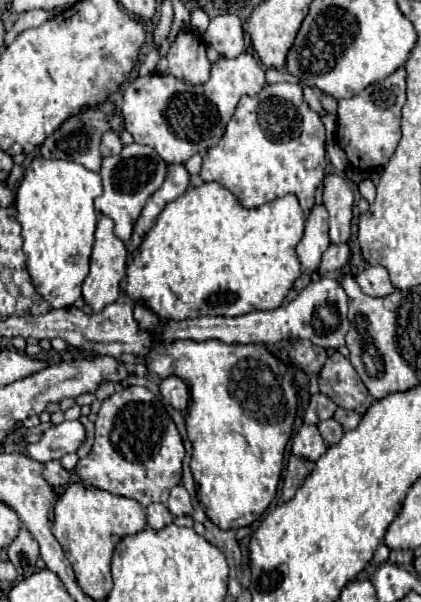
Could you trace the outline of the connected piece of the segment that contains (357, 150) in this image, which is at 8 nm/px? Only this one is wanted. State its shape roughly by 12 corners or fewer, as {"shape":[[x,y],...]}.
{"shape":[[405,70],[339,100],[337,144],[359,170],[401,140]]}

